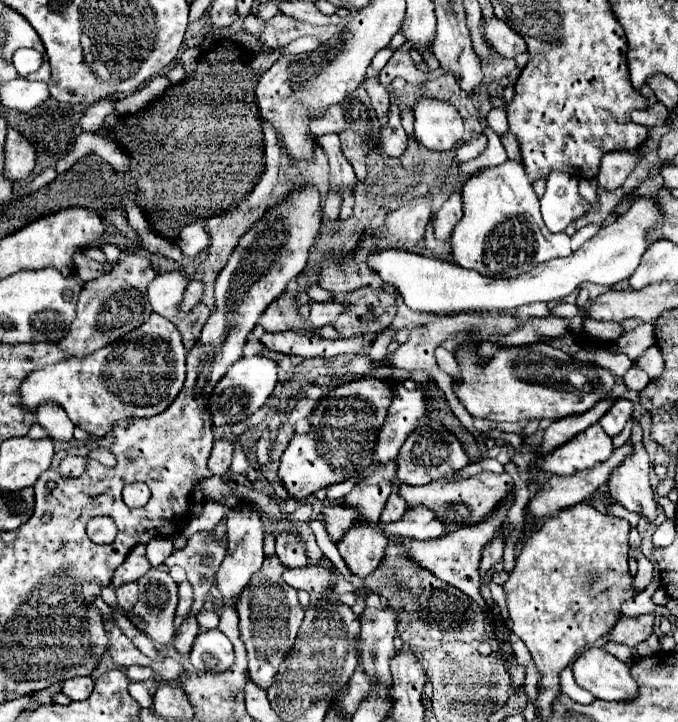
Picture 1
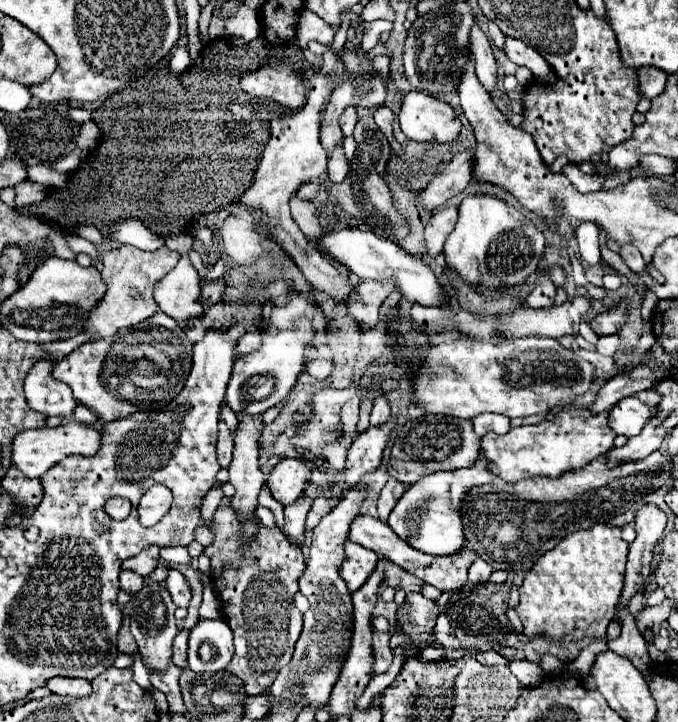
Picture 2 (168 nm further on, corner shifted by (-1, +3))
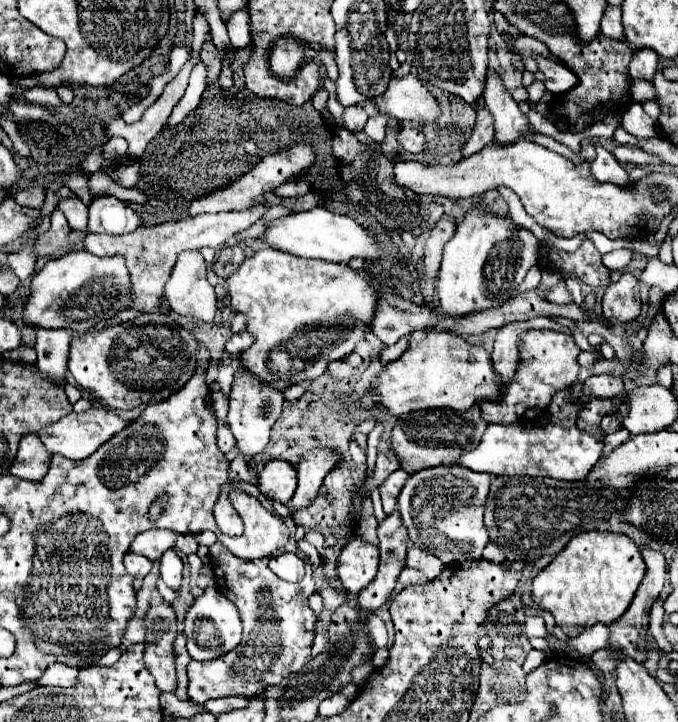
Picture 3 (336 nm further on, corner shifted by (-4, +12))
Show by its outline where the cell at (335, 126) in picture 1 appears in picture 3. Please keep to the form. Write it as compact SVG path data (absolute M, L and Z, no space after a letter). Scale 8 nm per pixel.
M348 106L342 114L340 126L350 132L360 132L366 126L366 120L368 120L368 114L362 106Z

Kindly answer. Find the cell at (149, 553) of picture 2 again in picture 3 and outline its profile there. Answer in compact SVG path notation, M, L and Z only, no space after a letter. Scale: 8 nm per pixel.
M152 530L152 532L142 532L134 538L130 550L136 554L146 556L148 560L156 562L160 560L160 556L174 546L178 538L178 532L170 532L170 530Z

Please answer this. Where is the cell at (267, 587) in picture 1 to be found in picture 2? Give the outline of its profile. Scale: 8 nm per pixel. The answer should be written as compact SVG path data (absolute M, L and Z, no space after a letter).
M223 497L213 517L213 543L203 551L213 563L213 585L219 589L223 603L223 619L229 623L235 635L235 655L229 663L229 671L243 679L247 695L261 695L275 681L283 665L293 655L293 645L303 627L303 615L293 605L293 595L299 591L297 577L305 569L303 553L297 553L281 529L261 527L249 553L237 549L239 533L235 529L237 515L231 509L229 497Z

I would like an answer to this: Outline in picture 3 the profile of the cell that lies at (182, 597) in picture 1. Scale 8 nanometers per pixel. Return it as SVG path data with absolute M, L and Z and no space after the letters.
M170 548L170 550L166 550L162 554L162 558L160 558L160 576L172 590L180 588L180 582L182 582L182 560L176 554L174 548Z

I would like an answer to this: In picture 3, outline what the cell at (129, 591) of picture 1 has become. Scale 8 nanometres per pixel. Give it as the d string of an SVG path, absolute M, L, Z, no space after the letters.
M128 552L128 554L124 556L124 566L126 566L126 570L128 570L134 578L144 578L144 576L150 572L152 562L150 562L146 556L142 556L142 554Z

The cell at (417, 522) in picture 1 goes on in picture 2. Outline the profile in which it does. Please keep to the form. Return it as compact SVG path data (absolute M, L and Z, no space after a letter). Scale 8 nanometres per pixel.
M479 451L477 465L471 469L455 469L455 471L441 471L433 473L415 485L411 485L399 503L395 505L393 513L389 515L387 523L395 529L395 533L407 541L411 547L423 551L423 553L433 553L433 555L445 555L445 553L457 553L465 545L465 533L461 525L461 515L459 515L459 503L465 493L475 487L475 485L485 485L493 481L493 473L489 469L489 461L483 451Z

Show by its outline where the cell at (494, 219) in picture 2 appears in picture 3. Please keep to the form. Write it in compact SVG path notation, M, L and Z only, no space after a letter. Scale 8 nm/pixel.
M472 208L456 226L454 238L444 248L440 274L436 280L436 294L442 316L460 318L478 310L496 308L516 296L526 272L538 264L536 236L516 226L510 218Z

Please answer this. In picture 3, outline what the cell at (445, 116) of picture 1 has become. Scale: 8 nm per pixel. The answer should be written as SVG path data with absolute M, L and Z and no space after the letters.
M412 74L400 78L390 76L388 88L372 102L380 114L388 114L396 120L416 120L426 124L440 116L438 102Z

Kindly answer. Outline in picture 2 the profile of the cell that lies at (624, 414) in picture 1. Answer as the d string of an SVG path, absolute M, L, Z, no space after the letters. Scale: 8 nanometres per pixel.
M625 397L609 411L609 425L617 435L633 437L643 429L645 421L653 417L655 411L655 407L641 403L637 397Z

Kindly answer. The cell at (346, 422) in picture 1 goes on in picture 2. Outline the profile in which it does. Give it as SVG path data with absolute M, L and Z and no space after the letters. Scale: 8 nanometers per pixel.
M321 457L281 459L267 477L267 485L271 489L271 495L283 505L295 503L303 495L313 467L319 467L319 465L323 469L325 459L321 459Z

